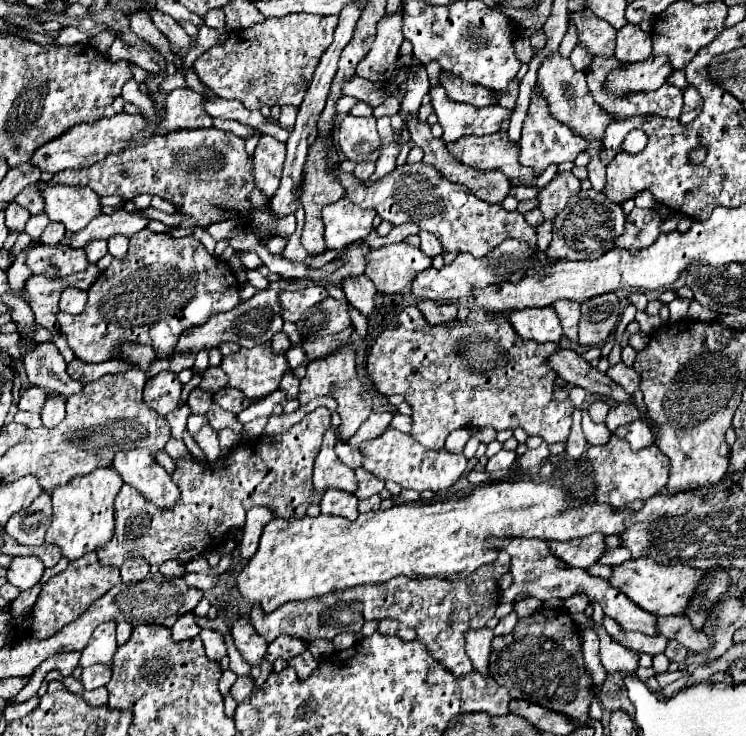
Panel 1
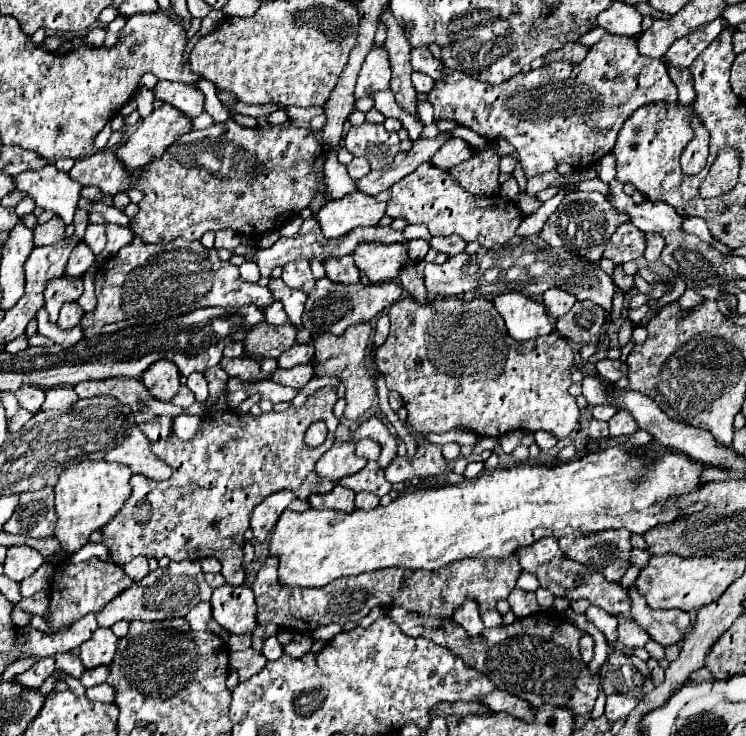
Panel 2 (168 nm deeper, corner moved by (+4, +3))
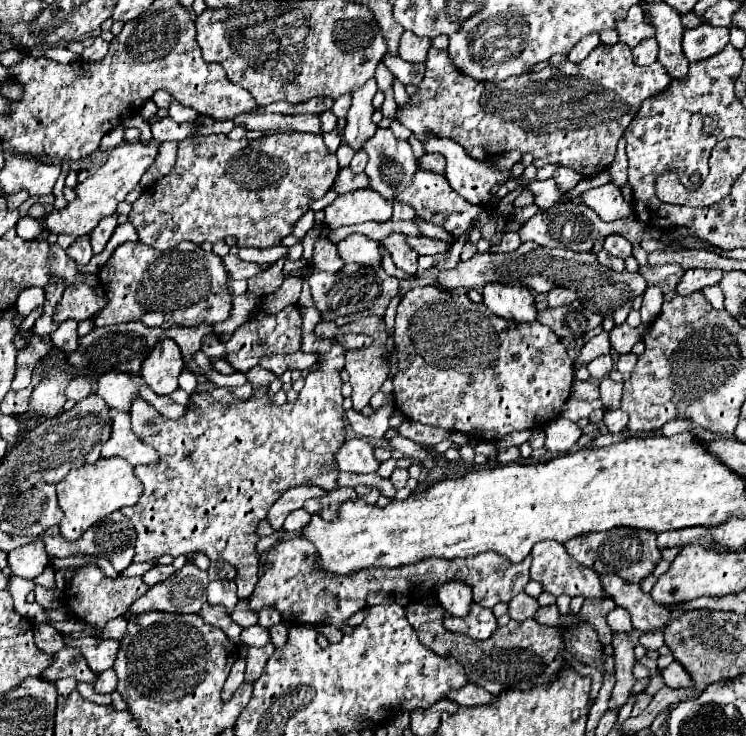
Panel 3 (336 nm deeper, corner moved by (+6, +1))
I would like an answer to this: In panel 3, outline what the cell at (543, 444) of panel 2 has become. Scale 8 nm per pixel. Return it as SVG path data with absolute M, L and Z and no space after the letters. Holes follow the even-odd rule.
M558 417L546 427L546 445L544 447L550 453L566 453L578 443L580 437L582 437L582 429L574 421Z

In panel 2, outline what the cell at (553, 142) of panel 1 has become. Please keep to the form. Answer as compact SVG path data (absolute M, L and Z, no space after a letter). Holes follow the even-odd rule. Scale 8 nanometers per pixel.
M606 33L594 47L590 47L586 59L584 59L578 67L572 67L570 63L558 61L558 63L544 65L544 67L540 67L540 69L532 69L532 71L528 71L528 73L518 73L518 75L514 75L510 81L506 81L506 83L502 83L502 85L498 85L498 87L488 85L488 83L482 83L482 81L476 81L476 79L472 79L472 77L468 77L468 75L464 75L464 73L460 73L460 71L444 69L444 77L442 77L440 81L436 81L436 83L434 83L434 89L428 93L428 103L434 107L434 121L438 121L438 119L460 121L462 125L470 127L472 131L480 133L480 135L486 137L486 139L494 139L494 137L504 137L504 139L508 139L510 145L512 145L512 147L516 149L516 153L518 153L518 163L520 163L520 167L522 167L526 179L536 177L536 175L542 175L542 173L548 173L548 171L554 171L560 163L570 163L570 165L576 167L576 169L590 169L598 159L602 159L606 153L612 151L612 147L614 147L614 143L616 143L616 135L618 135L622 123L624 123L638 107L642 107L642 105L646 105L646 103L658 103L658 101L660 101L660 103L676 103L676 101L678 101L676 85L670 81L664 63L662 63L660 59L650 59L650 57L640 55L638 49L636 49L636 43L630 41L630 37L612 35L612 33Z

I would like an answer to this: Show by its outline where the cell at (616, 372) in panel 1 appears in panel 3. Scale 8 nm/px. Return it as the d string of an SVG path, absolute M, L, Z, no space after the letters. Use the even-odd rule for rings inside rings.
M610 355L596 357L594 361L588 363L588 371L590 371L590 377L594 377L594 379L608 377L610 371L612 371L612 357Z

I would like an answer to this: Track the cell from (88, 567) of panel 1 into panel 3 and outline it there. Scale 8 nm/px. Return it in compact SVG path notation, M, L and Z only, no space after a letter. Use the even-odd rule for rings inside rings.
M86 565L78 569L72 579L72 611L76 617L92 625L94 629L102 629L110 619L124 617L134 599L142 597L150 587L142 581L142 577L108 577L98 565Z

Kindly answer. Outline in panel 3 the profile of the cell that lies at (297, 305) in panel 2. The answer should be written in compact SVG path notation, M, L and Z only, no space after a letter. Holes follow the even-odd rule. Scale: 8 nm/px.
M300 307L304 317L304 341L302 351L318 353L320 369L310 371L306 375L304 389L298 393L294 403L272 405L268 395L268 385L252 387L250 399L234 397L230 389L218 387L214 383L198 383L190 393L186 413L180 419L166 419L156 413L156 409L146 403L142 397L134 399L134 407L130 407L132 415L132 431L138 439L152 445L158 451L156 465L138 465L134 467L136 477L144 485L144 493L140 501L132 507L124 507L122 513L134 523L138 541L136 541L136 557L134 563L150 561L160 555L188 555L190 551L204 551L212 561L224 559L238 569L238 597L246 599L252 595L258 583L260 571L260 553L256 545L260 537L256 535L258 523L266 519L266 511L270 505L278 501L278 497L298 485L318 485L326 491L336 489L338 469L334 467L334 455L338 447L346 441L346 423L344 423L344 397L340 395L342 379L340 371L344 369L344 347L332 339L318 339L314 335L314 327L320 321L316 307Z

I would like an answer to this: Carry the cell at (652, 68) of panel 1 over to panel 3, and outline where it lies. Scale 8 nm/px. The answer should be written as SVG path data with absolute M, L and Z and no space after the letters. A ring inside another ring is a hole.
M700 25L694 29L686 29L682 47L688 61L702 61L722 51L728 45L728 41L730 41L730 31L726 27Z

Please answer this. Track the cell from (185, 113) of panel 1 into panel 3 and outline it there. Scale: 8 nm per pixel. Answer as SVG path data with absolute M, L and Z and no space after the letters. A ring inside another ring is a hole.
M154 139L150 145L136 141L136 143L124 143L116 149L112 149L110 159L96 173L92 173L84 183L76 185L74 201L66 203L64 209L52 209L50 213L46 213L42 217L42 229L46 233L54 233L54 235L62 235L62 233L74 235L74 237L90 235L92 229L100 223L100 219L112 215L116 211L118 203L124 201L126 195L138 185L138 181L142 179L146 169L158 157L158 145L160 143Z

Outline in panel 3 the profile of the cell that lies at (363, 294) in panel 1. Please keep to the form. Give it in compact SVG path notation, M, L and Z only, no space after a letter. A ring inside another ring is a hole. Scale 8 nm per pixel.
M318 237L316 243L314 243L314 255L312 255L312 265L318 269L318 271L340 271L344 261L340 259L338 251L336 251L336 245L330 243L328 239L324 237Z

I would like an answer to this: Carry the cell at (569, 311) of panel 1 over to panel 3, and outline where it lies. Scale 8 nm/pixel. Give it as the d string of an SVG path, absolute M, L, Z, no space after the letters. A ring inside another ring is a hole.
M554 287L548 291L548 305L550 307L558 307L558 305L566 305L572 303L576 299L576 293L566 289L566 287Z

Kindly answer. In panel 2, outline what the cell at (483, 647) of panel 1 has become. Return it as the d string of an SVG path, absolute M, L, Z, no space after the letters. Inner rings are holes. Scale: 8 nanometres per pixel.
M466 601L462 607L458 607L452 619L454 619L458 625L462 625L468 635L480 635L480 633L484 631L484 623L480 621L478 605L476 605L474 601Z

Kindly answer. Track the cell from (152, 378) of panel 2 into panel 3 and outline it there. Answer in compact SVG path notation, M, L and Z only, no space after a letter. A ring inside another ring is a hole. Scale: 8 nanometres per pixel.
M162 339L142 363L142 377L158 395L170 395L178 389L178 375L182 373L182 353L172 339Z

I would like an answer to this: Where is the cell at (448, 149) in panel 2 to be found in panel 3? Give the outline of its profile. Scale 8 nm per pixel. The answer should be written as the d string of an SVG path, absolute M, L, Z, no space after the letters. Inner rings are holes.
M424 153L422 159L420 159L420 169L434 171L434 173L444 173L444 167L446 167L444 155L438 155L438 153Z

